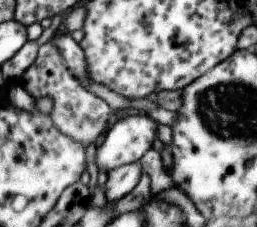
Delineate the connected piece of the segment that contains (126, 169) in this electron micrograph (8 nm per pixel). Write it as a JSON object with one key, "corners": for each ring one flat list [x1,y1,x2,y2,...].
{"corners":[[139,161,127,165,120,165,107,172,107,179,103,186,103,193,106,203,116,203,123,196,126,196,136,183,142,170]]}

